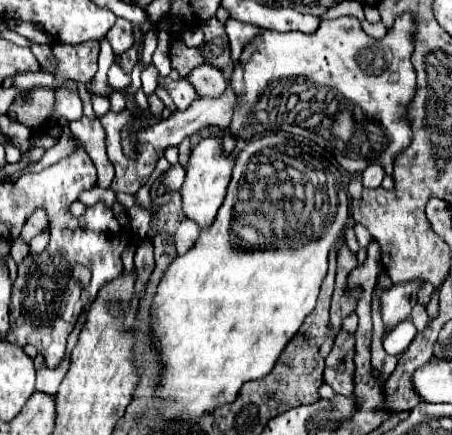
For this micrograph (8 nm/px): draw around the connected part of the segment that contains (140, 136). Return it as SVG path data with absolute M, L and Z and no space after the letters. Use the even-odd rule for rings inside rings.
M227 88L225 94L221 98L203 98L203 100L195 100L187 110L183 112L175 112L173 116L169 116L167 120L159 120L157 124L153 126L143 126L143 128L137 128L135 130L135 124L131 122L129 118L129 110L121 110L121 112L113 112L109 110L105 116L101 116L101 124L107 132L107 156L111 160L111 164L115 166L115 178L111 182L111 190L115 192L125 192L125 194L135 194L143 184L147 184L151 172L155 170L155 164L159 160L159 156L163 154L163 150L167 146L177 146L183 138L207 128L209 124L217 124L221 128L227 128L227 124L231 122L231 114L233 114L233 106L235 106L235 96L233 92ZM131 126L133 128L133 134L137 136L137 144L135 144L135 154L133 156L127 156L125 150L123 150L123 144L121 144L121 132L123 128Z

